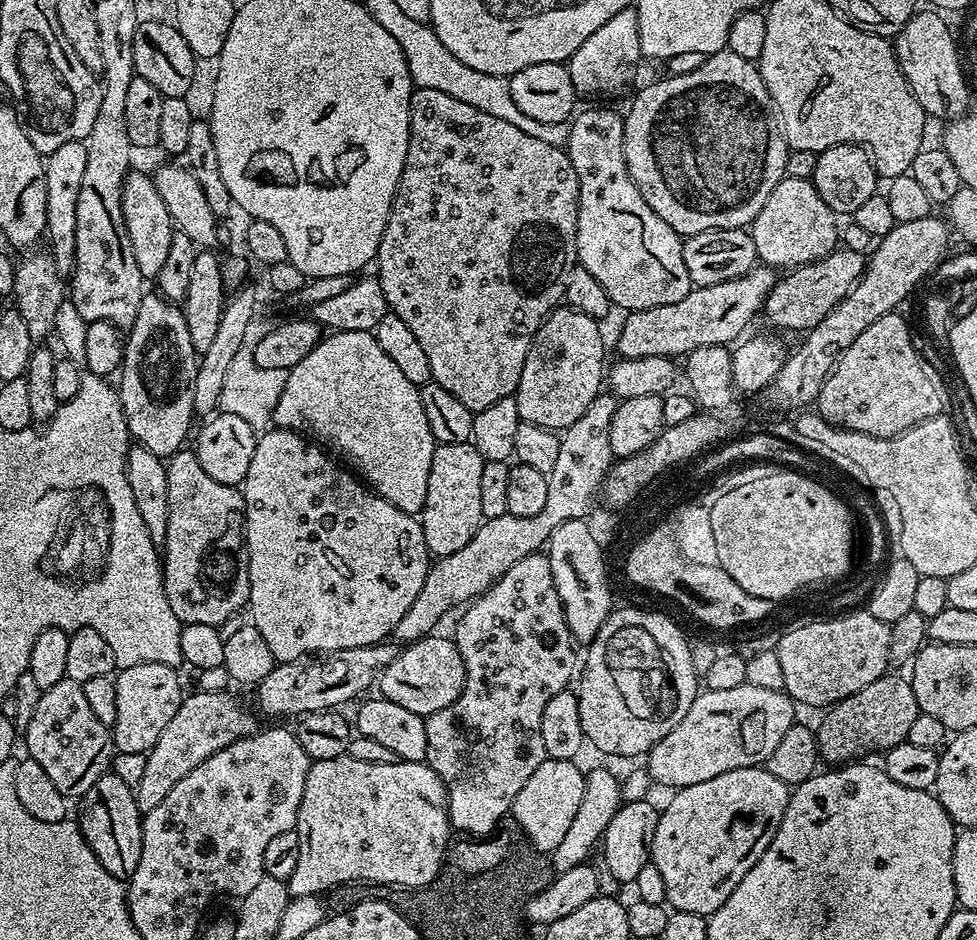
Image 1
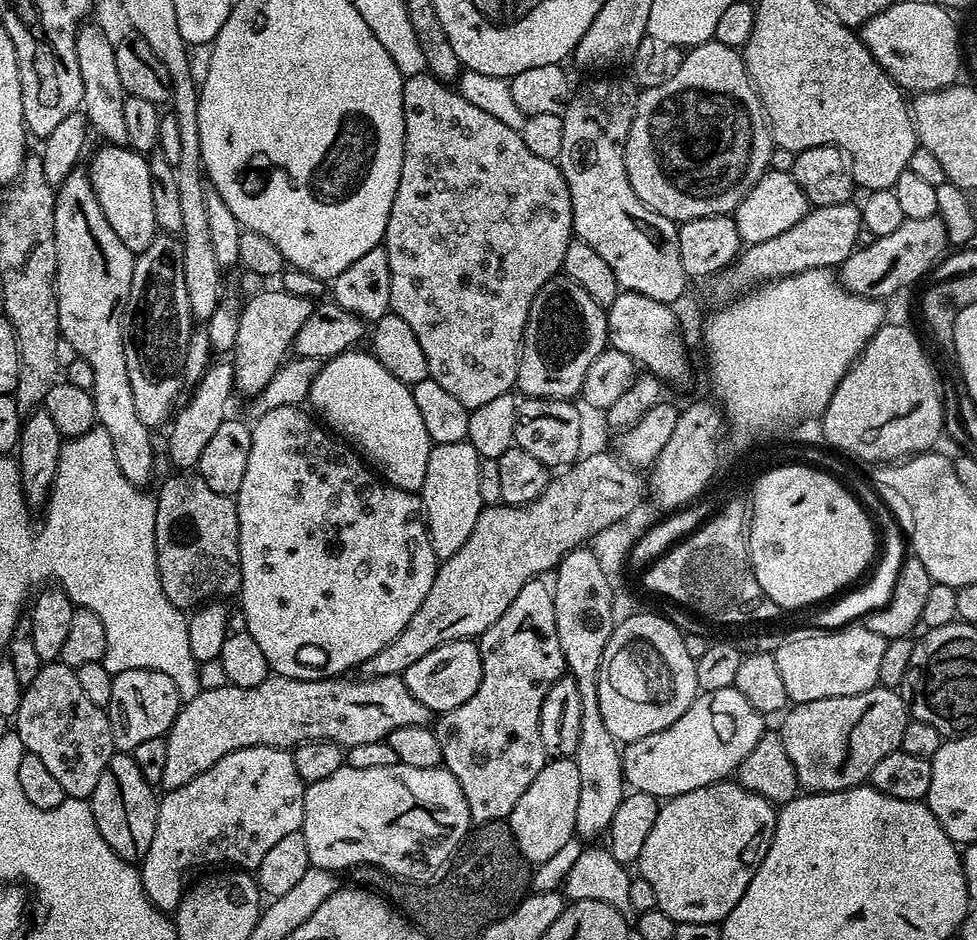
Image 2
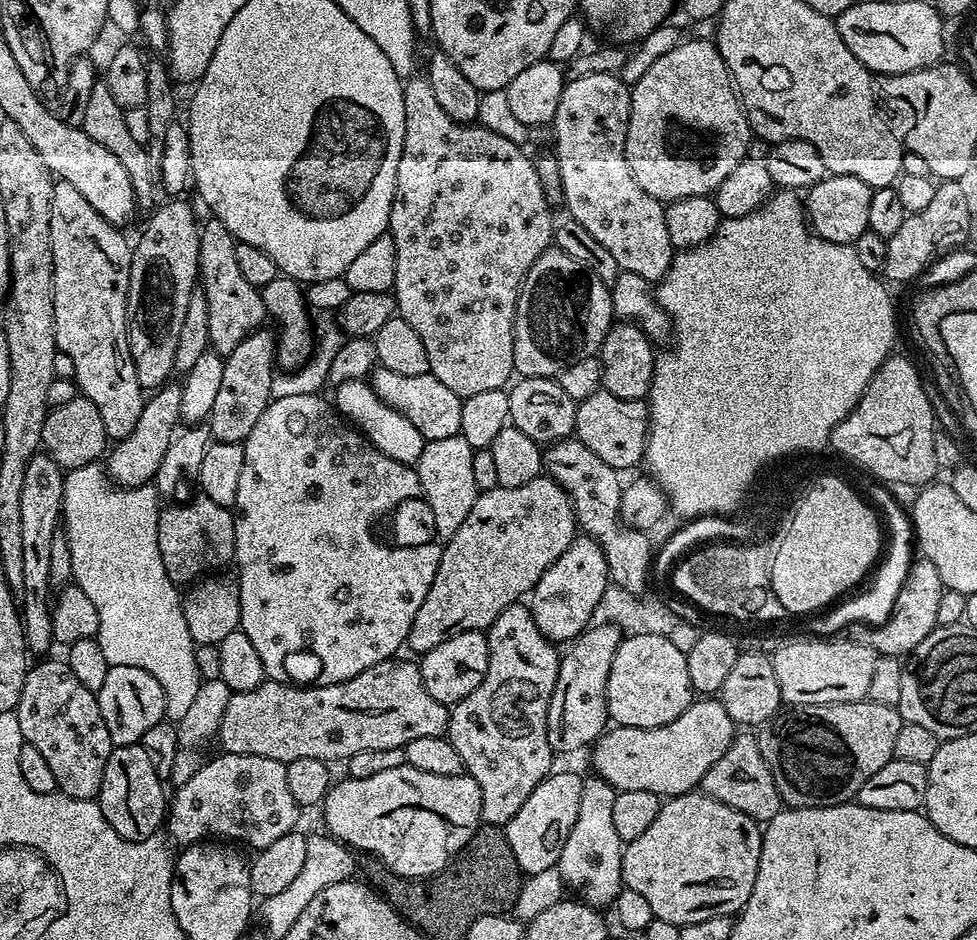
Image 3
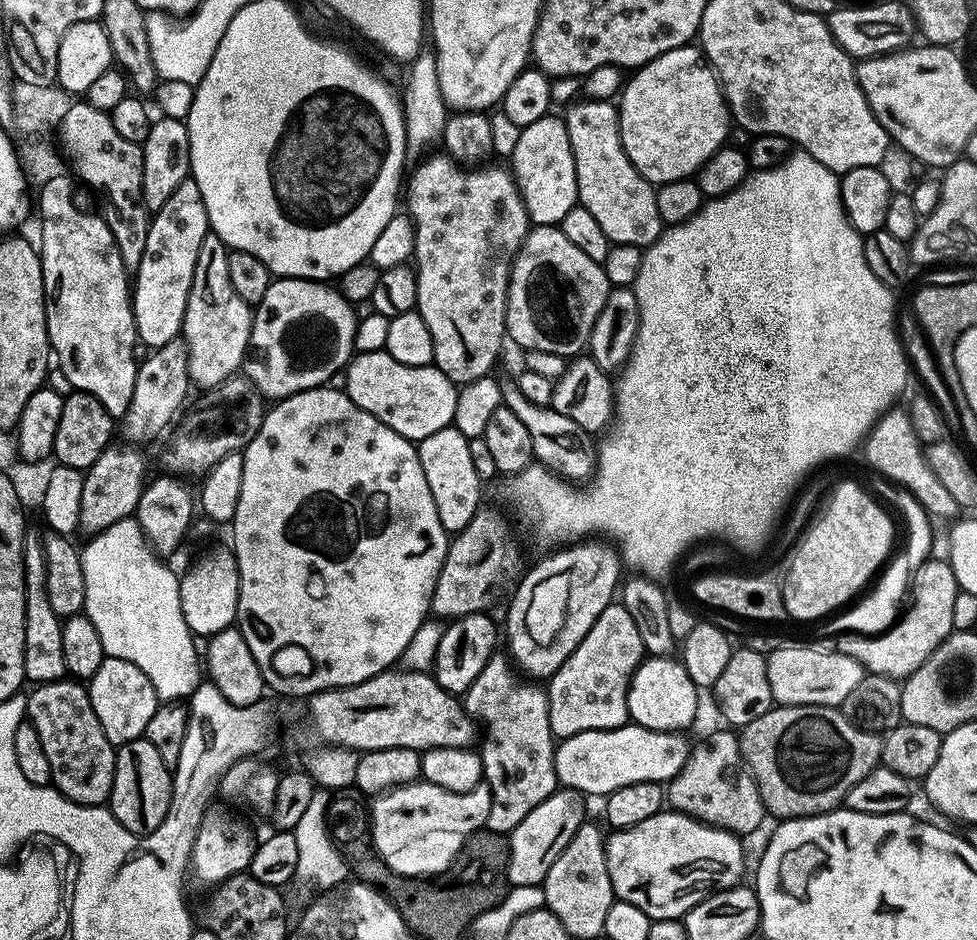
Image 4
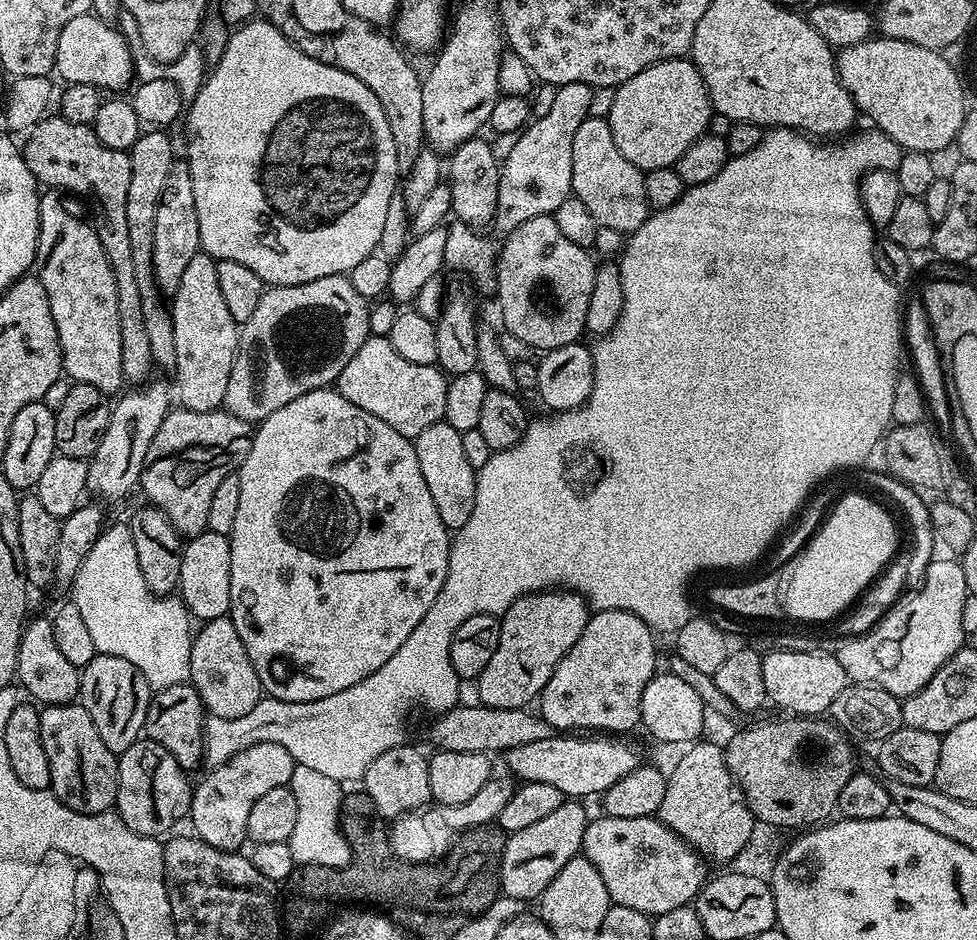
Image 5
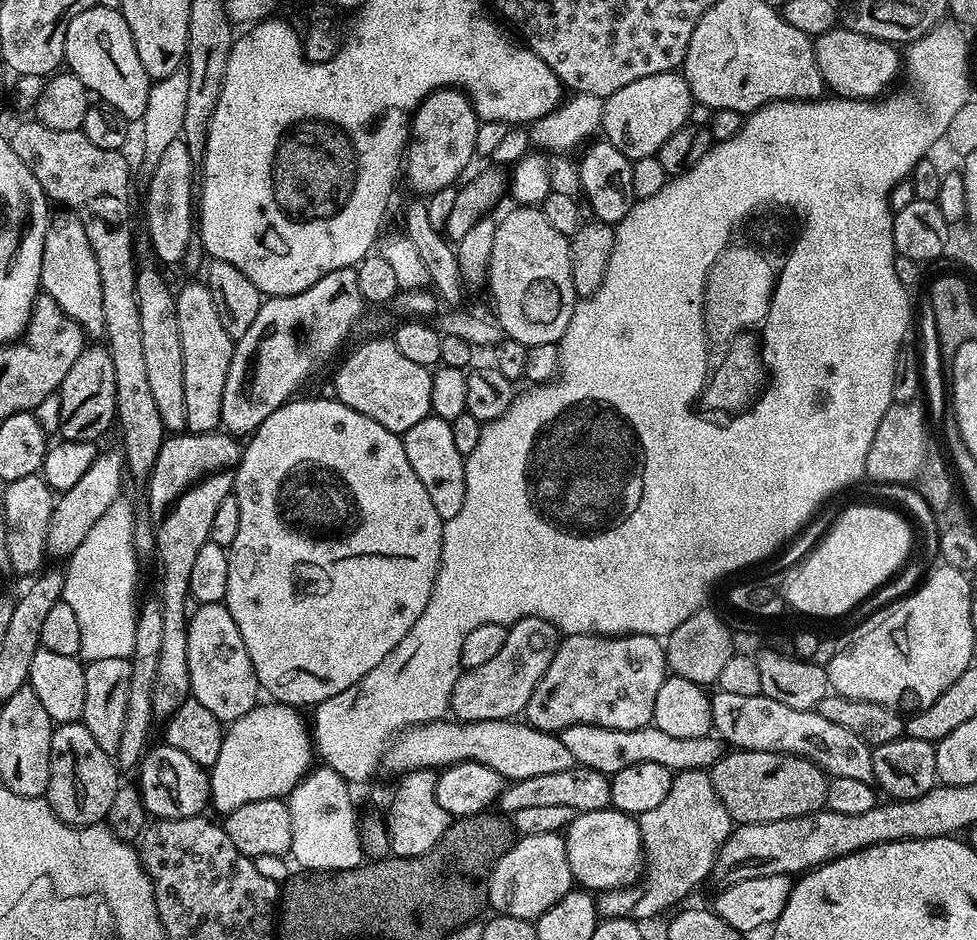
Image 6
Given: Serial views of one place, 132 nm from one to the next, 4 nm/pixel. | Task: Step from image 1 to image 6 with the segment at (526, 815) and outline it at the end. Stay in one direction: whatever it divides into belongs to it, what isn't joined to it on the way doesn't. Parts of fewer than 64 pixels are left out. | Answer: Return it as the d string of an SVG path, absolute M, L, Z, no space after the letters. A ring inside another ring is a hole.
M561 833L520 836L512 849L496 863L492 881L488 884L488 904L496 907L499 915L535 922L573 888L572 871Z

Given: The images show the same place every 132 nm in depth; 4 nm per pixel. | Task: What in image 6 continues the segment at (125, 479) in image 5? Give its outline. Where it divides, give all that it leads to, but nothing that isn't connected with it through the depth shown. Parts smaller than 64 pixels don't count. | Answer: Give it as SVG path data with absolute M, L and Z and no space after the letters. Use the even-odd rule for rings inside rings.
M101 451L90 470L82 474L78 484L59 497L52 529L48 535L48 547L53 557L71 557L72 552L82 546L94 522L98 522L98 518L102 518L102 514L106 514L106 510L110 510L113 501L118 498L119 492L116 491L120 488L120 479L123 478L124 472L126 473L126 461L119 451Z

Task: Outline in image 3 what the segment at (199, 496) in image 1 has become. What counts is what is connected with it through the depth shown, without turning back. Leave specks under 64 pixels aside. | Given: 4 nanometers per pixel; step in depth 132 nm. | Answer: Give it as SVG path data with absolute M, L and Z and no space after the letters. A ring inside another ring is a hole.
M203 495L189 504L165 507L158 518L158 550L162 554L162 566L166 566L166 574L177 586L191 585L215 573L212 572L215 568L220 568L223 564L231 565L236 555L236 518L233 509L218 506L218 502L210 502L210 498Z

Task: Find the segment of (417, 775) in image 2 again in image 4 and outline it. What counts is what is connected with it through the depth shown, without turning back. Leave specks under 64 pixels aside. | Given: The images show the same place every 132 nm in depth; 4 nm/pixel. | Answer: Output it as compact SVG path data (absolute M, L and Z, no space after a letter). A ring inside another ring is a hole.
M413 782L383 793L373 804L370 839L383 860L405 876L430 876L444 872L468 837L487 825L492 791L483 782L469 792Z

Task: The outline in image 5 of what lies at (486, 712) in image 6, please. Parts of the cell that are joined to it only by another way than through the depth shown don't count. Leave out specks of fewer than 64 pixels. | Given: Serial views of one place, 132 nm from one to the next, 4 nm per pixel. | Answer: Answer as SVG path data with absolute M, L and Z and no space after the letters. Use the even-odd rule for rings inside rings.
M575 590L531 592L529 596L518 598L509 608L503 609L498 650L494 650L494 658L486 662L486 670L482 670L474 681L476 692L480 695L479 703L486 708L522 708L531 705L531 700L533 703L543 692L546 682L550 682L550 674L554 674L558 662L562 662L570 646L578 642L589 615L589 605Z

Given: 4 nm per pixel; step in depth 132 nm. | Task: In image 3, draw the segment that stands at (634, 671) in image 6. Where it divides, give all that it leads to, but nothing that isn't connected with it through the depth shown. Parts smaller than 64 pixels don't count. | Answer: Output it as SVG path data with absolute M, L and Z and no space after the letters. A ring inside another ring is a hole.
M593 623L567 645L568 653L565 651L561 655L558 678L554 682L546 714L546 734L550 738L553 753L587 749L609 727L606 682L610 678L610 666L621 639L622 632L615 624Z

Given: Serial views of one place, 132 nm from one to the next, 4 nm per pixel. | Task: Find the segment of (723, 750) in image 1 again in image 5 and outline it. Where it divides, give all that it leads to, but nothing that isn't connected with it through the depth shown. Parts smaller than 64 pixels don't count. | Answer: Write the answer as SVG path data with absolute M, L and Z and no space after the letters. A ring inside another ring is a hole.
M554 734L542 742L530 742L526 746L514 746L509 752L503 753L502 760L508 763L508 768L519 779L534 784L549 784L558 786L558 790L564 792L568 798L585 798L604 793L607 788L614 786L618 778L633 772L635 768L641 767L642 760L636 753L632 744L627 744L624 738L604 738L608 740L583 740L580 734Z

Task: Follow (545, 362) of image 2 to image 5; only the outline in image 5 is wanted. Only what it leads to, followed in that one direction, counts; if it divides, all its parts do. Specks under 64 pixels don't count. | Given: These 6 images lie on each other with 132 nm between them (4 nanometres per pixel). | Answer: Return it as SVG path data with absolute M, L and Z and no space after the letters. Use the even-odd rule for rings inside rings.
M551 215L522 222L503 241L495 264L494 292L500 295L503 327L535 350L577 343L586 332L586 310L594 290L598 264L592 258L589 249L574 246L562 235Z

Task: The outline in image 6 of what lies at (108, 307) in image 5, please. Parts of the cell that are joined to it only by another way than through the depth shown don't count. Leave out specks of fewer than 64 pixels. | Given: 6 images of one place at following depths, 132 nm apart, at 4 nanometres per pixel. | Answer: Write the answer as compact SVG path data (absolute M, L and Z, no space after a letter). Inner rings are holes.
M60 210L48 221L48 241L44 244L44 275L42 288L70 319L84 329L89 337L104 331L102 314L102 278L98 278L98 261L90 250L84 223L73 212Z

